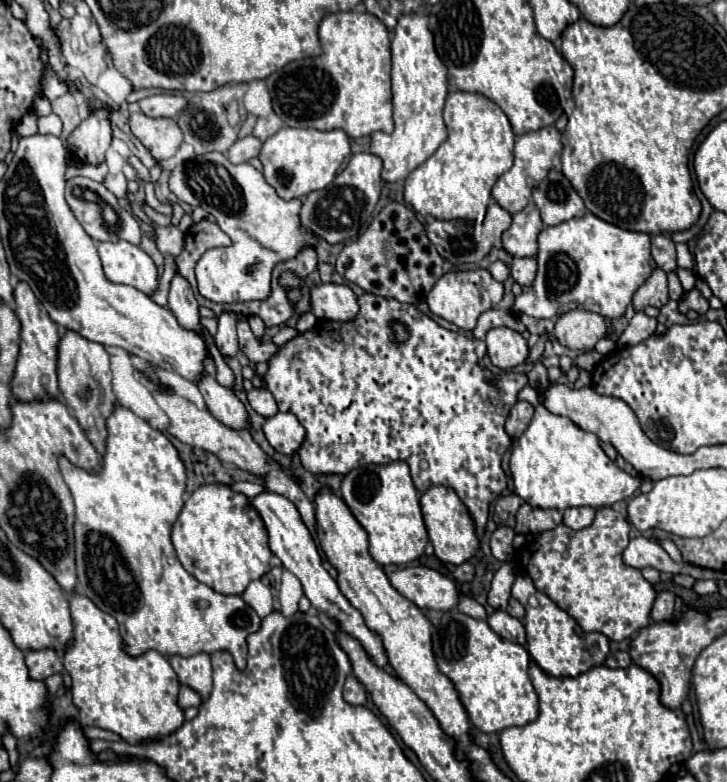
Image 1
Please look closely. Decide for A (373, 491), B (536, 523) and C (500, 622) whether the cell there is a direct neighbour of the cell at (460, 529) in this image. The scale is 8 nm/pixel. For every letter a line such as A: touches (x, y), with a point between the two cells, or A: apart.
A: touches (423, 518)
B: apart
C: apart

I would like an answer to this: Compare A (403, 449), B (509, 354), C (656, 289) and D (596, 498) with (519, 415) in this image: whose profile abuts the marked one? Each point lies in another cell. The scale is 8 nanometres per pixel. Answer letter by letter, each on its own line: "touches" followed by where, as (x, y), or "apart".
A: touches (505, 422)
B: apart
C: apart
D: touches (530, 419)

